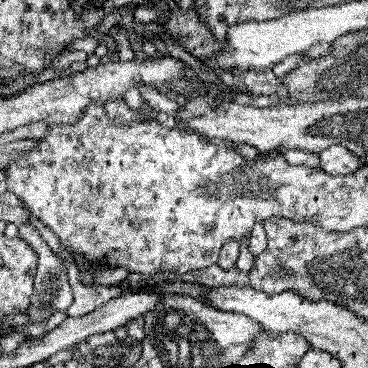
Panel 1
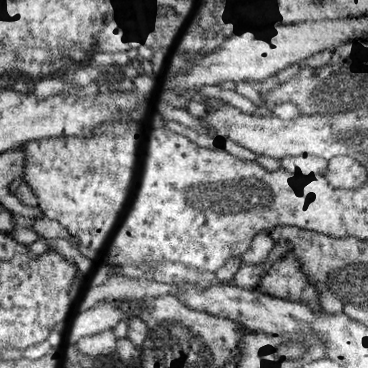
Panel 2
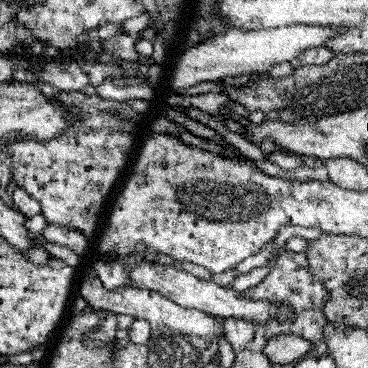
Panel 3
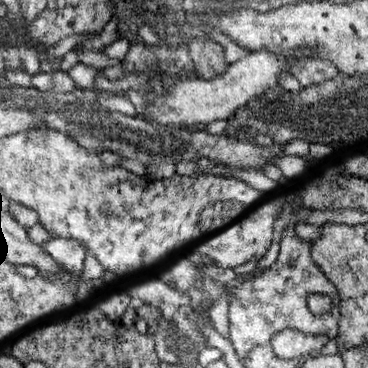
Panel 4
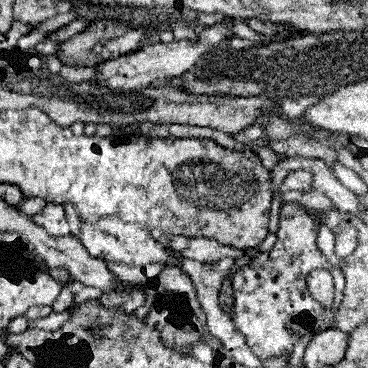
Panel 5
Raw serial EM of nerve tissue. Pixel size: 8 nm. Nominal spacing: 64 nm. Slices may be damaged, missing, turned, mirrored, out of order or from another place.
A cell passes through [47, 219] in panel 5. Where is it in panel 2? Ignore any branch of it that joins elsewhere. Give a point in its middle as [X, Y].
[48, 229]

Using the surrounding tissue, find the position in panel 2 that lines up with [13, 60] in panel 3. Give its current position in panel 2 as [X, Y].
[19, 62]

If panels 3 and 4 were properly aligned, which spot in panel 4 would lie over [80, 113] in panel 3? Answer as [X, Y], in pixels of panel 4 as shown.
[73, 119]

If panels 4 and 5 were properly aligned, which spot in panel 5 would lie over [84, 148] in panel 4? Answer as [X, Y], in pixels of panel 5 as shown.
[59, 118]

